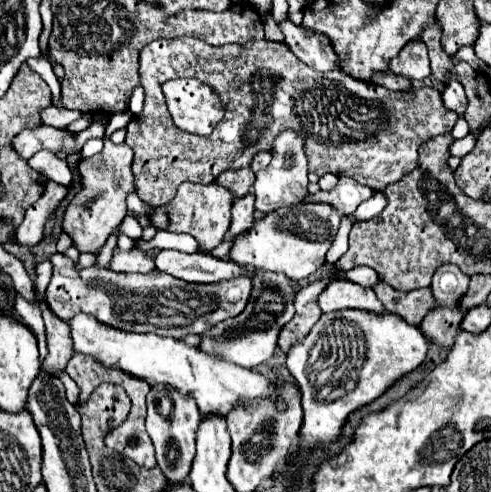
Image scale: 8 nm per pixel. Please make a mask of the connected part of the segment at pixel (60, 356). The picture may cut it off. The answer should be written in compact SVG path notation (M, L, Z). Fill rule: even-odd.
M42 302L42 314L46 322L46 344L48 344L48 354L42 360L42 370L56 376L66 368L68 360L74 356L74 348L70 348L70 326L64 324L60 318L56 318L46 306L46 302Z

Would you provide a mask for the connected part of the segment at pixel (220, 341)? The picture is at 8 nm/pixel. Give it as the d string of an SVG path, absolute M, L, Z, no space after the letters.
M256 270L252 278L252 294L242 314L236 318L228 318L214 328L206 330L202 336L202 344L198 346L206 354L220 356L232 364L242 368L254 368L272 358L276 350L276 338L284 324L288 324L294 316L294 296L296 290L290 284L290 278L282 276L282 272L266 272Z

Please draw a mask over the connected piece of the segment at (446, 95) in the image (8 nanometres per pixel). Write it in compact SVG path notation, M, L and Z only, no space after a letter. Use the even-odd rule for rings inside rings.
M450 80L450 82L448 82L448 86L446 86L444 92L442 92L442 100L444 100L444 106L446 106L448 110L456 112L458 116L464 114L468 100L466 100L464 88L462 88L462 84L460 84L458 80Z

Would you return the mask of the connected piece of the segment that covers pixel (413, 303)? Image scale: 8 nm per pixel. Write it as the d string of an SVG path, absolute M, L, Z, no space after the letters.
M378 280L372 286L372 290L376 292L376 296L386 306L388 312L402 316L402 320L406 320L408 324L414 324L414 326L418 326L422 322L422 318L426 316L426 312L430 312L430 308L436 308L436 300L434 300L430 288L402 292L402 290L394 290L386 282Z

